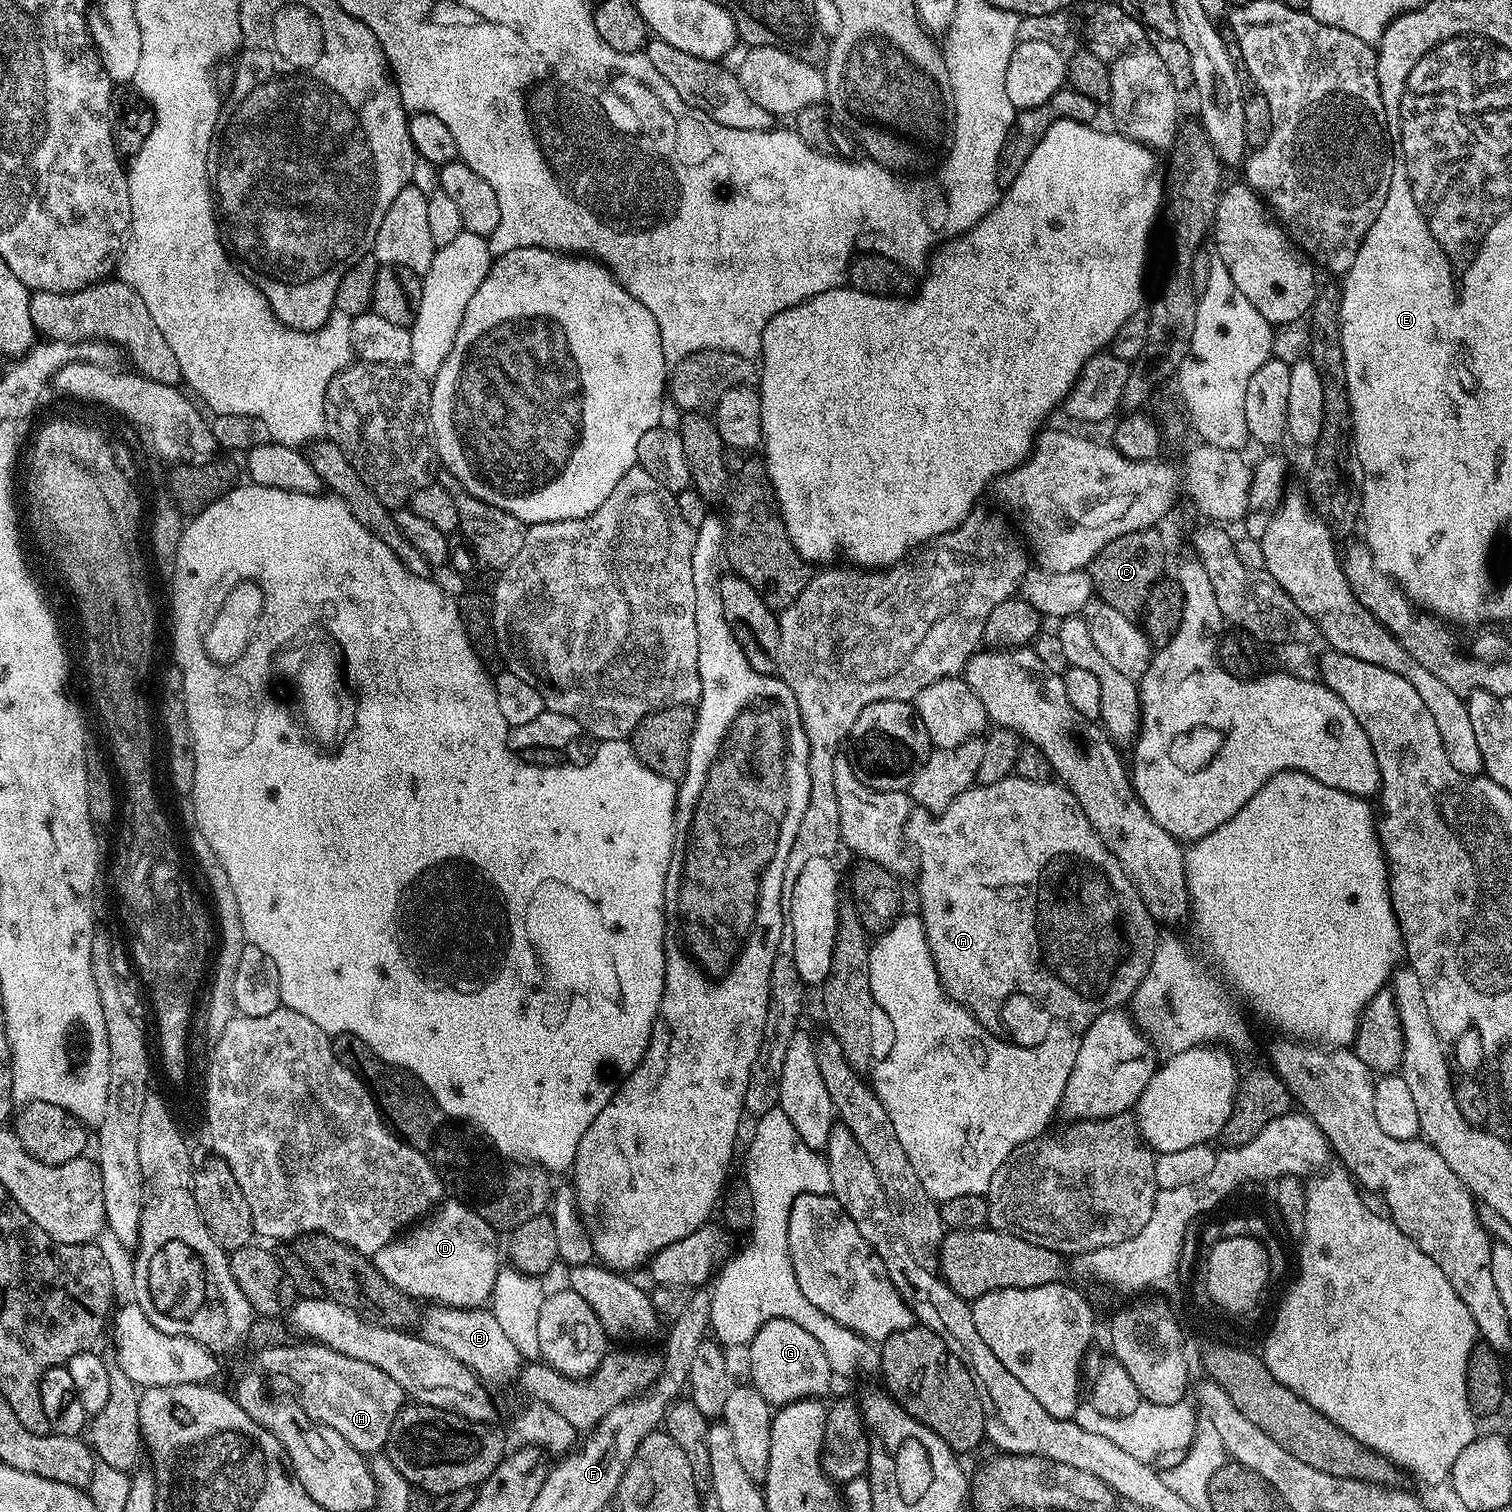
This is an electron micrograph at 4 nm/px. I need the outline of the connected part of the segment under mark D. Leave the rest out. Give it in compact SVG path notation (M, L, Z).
M455 1198L443 1201L427 1218L411 1225L407 1230L399 1233L396 1239L391 1240L386 1246L382 1246L371 1257L371 1262L398 1290L411 1296L417 1302L431 1302L433 1305L444 1305L452 1308L483 1308L492 1299L494 1290L494 1278L498 1278L502 1267L502 1244L496 1241L497 1229L492 1228L466 1204L461 1204Z

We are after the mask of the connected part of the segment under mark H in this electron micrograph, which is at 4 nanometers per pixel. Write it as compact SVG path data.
M300 1343L304 1344L276 1344L273 1348L262 1349L259 1371L269 1377L281 1376L296 1386L310 1378L319 1380L320 1396L327 1402L309 1403L314 1418L330 1426L330 1430L338 1430L354 1450L365 1454L379 1453L387 1445L394 1418L406 1403L402 1386L398 1386L390 1374L382 1374L378 1366L358 1362L358 1358L346 1358L346 1354L335 1352L325 1344Z

